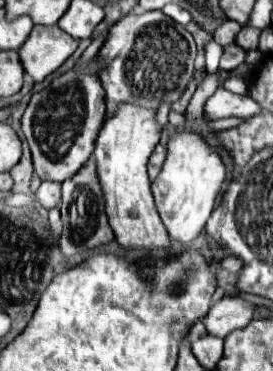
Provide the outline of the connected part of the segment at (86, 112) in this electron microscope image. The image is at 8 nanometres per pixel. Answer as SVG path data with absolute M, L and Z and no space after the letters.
M97 56L91 58L89 62L77 60L71 70L53 78L53 82L47 88L43 88L41 92L35 92L31 96L31 100L25 108L25 114L23 114L21 128L29 140L31 154L33 154L33 166L35 166L37 176L41 176L41 180L63 182L69 176L73 176L93 154L97 132L101 130L103 120L105 120L105 90L101 88L99 72L101 72L101 60Z

